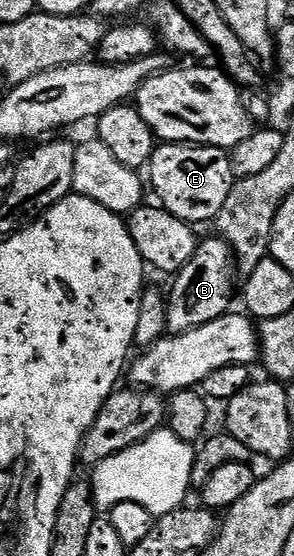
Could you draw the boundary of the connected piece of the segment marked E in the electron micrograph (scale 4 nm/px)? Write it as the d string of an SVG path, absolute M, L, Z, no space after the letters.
M161 144L153 151L153 158L148 164L147 182L153 185L157 193L156 201L171 216L179 216L179 220L200 224L200 222L212 223L216 219L219 208L223 208L227 196L231 192L235 181L233 176L233 165L229 159L230 151L215 146L192 145L192 144Z

